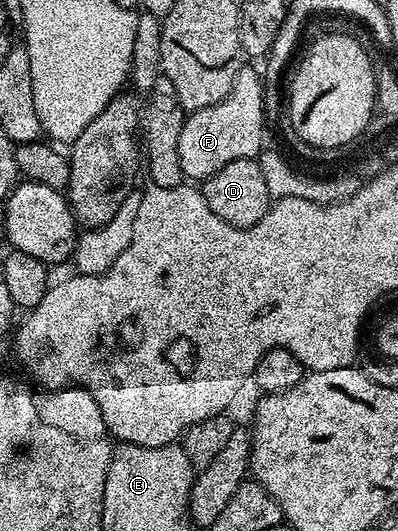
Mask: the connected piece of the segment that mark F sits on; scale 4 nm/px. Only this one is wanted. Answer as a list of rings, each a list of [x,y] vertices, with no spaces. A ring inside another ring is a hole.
[[[252,65],[241,66],[240,72],[234,77],[234,85],[230,89],[230,93],[226,93],[226,97],[222,101],[218,101],[214,105],[210,105],[201,111],[193,111],[187,116],[182,125],[182,137],[178,137],[178,161],[182,161],[182,173],[189,179],[197,179],[203,181],[208,176],[218,173],[218,169],[222,169],[222,165],[230,165],[230,161],[238,161],[239,159],[256,159],[261,154],[264,143],[264,115],[266,116],[266,108],[264,105],[264,80],[259,70],[248,67]]]

